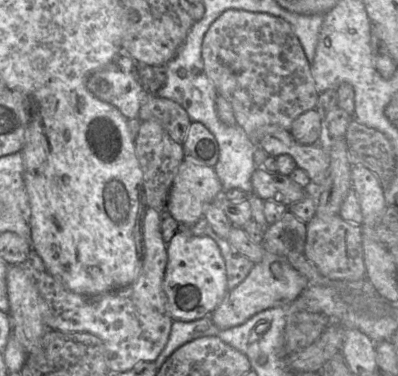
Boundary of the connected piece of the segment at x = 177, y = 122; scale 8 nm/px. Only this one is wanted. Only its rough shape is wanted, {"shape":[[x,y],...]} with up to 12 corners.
{"shape":[[149,93],[138,118],[184,142],[191,124],[178,103]]}

